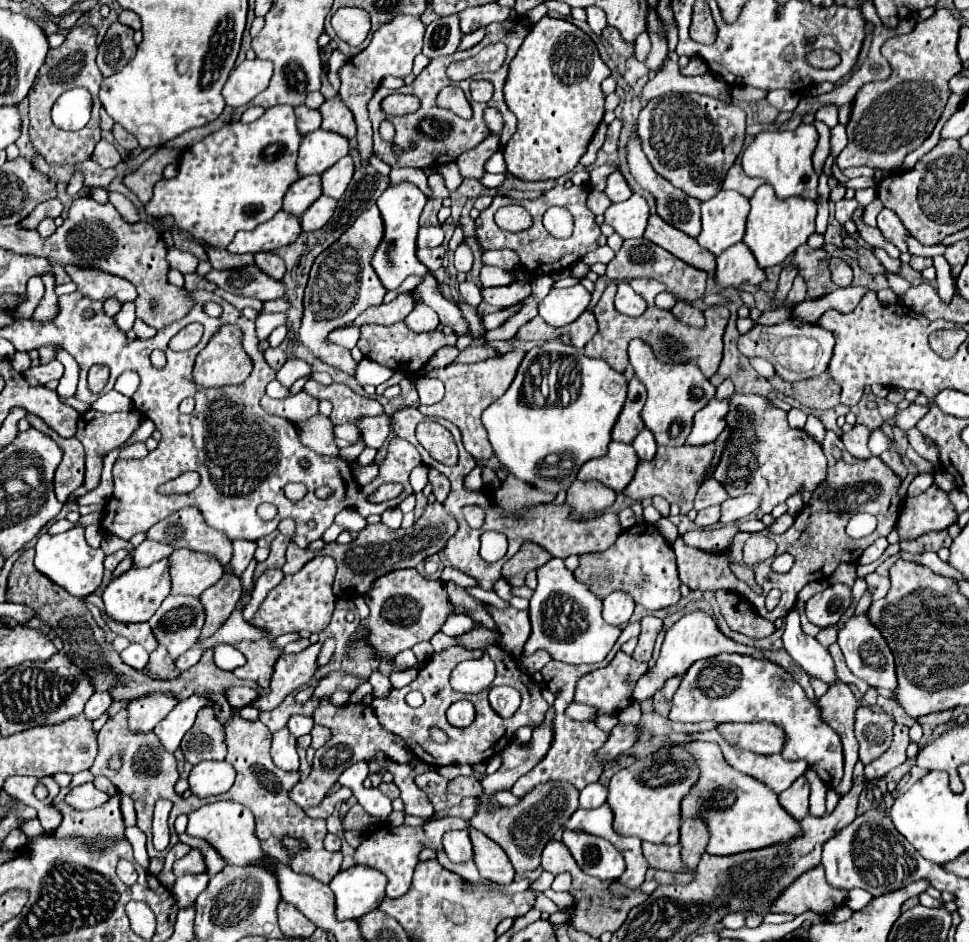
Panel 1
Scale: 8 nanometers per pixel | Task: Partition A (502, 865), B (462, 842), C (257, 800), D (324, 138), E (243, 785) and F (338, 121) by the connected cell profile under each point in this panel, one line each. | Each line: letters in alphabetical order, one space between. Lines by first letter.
A
B
C E
D
F

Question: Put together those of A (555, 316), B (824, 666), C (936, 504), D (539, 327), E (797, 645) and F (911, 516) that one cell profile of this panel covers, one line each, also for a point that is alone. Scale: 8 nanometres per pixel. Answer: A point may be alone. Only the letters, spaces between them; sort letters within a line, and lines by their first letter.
A
B E
C F
D

